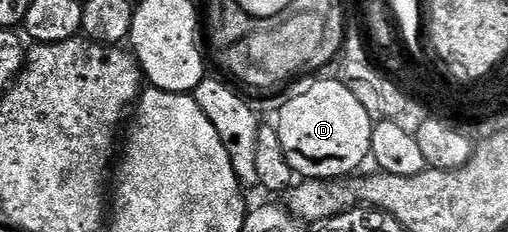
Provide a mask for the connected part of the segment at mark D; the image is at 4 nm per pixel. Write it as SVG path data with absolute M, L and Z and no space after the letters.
M318 78L314 80L312 90L286 98L278 112L276 127L280 134L280 146L284 146L284 158L288 158L288 166L292 166L295 174L307 180L336 180L357 173L361 169L358 167L371 159L370 147L375 123L368 110L360 106L360 98L356 98L356 94L352 94L352 90L348 90L341 79Z

